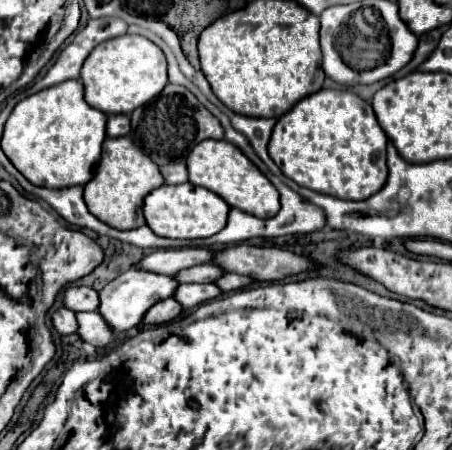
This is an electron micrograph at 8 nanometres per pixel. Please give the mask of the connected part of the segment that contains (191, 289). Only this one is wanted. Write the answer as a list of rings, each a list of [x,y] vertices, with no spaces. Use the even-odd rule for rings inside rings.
[[[214,283],[208,285],[178,285],[178,291],[174,293],[174,299],[178,299],[178,303],[186,309],[196,307],[204,301],[210,301],[214,297],[220,295],[220,289]]]

